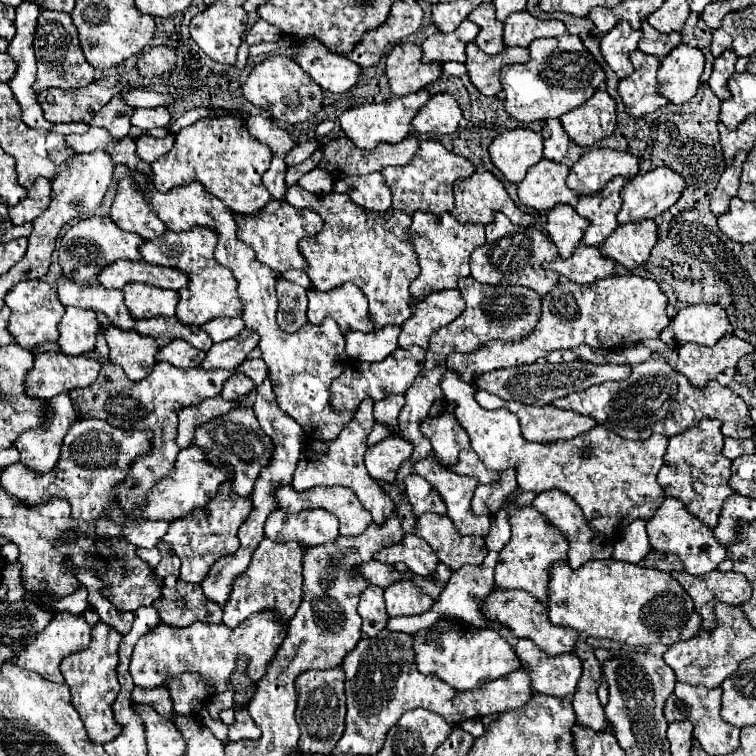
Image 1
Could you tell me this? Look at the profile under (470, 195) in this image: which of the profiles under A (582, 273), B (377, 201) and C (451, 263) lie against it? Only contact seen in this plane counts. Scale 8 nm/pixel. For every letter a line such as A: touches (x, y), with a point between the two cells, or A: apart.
A: apart
B: apart
C: touches (466, 222)

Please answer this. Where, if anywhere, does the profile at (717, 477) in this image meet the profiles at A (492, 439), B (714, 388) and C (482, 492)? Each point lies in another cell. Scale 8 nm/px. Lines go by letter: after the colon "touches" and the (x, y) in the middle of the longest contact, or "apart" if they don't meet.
A: touches (660, 468)
B: touches (698, 422)
C: apart

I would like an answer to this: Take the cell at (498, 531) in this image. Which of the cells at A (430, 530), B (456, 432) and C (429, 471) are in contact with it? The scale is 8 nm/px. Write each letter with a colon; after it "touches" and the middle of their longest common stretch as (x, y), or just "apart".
A: touches (484, 544)
B: apart
C: touches (489, 527)

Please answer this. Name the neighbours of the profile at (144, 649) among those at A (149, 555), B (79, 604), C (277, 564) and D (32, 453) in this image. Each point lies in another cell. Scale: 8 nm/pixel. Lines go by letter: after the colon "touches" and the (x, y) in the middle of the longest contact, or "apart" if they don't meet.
A: apart
B: apart
C: touches (254, 614)
D: apart

